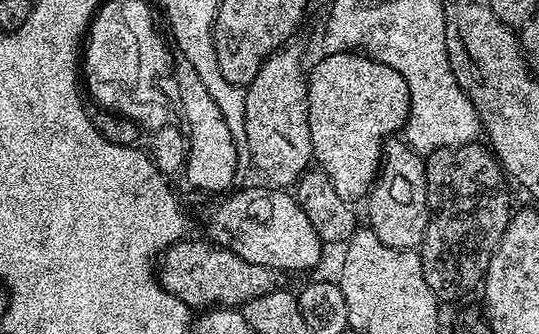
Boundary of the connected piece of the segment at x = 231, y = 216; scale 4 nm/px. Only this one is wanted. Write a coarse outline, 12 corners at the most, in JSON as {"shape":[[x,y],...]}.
{"shape":[[233,191],[211,243],[281,274],[314,267],[322,241],[295,195]]}

